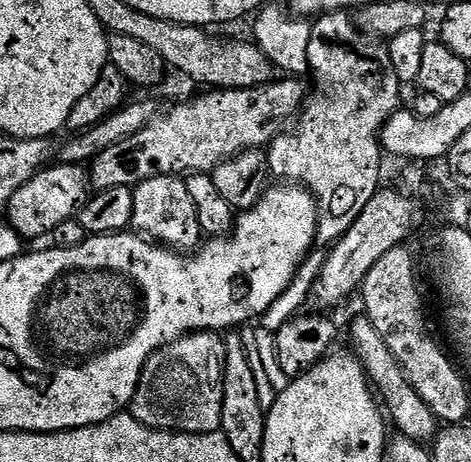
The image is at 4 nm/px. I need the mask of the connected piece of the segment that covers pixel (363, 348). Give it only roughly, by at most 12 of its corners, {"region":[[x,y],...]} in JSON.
{"region":[[365,313],[351,323],[394,430],[430,444],[441,430]]}

